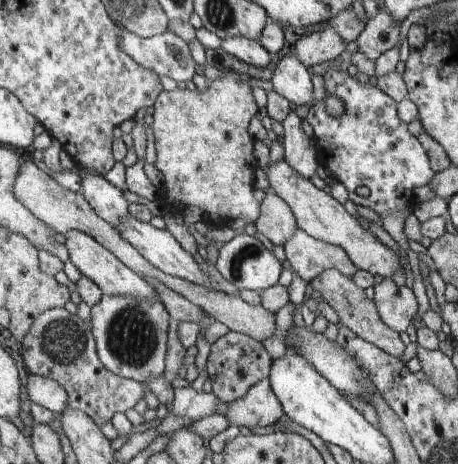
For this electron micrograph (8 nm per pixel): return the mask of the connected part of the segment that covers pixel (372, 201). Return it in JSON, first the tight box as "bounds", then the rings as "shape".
{"bounds":[305,68,435,217],"shape":[[[329,68],[323,79],[325,93],[338,97],[344,103],[344,113],[333,116],[326,111],[324,100],[320,100],[312,104],[305,118],[314,130],[314,146],[318,149],[322,164],[330,169],[337,182],[344,185],[348,190],[349,199],[354,204],[370,207],[382,217],[392,216],[395,213],[403,213],[407,216],[409,210],[413,209],[414,189],[430,184],[434,179],[435,171],[431,168],[426,150],[418,138],[408,132],[407,123],[399,117],[397,101],[377,85],[360,83],[341,68]]]}

